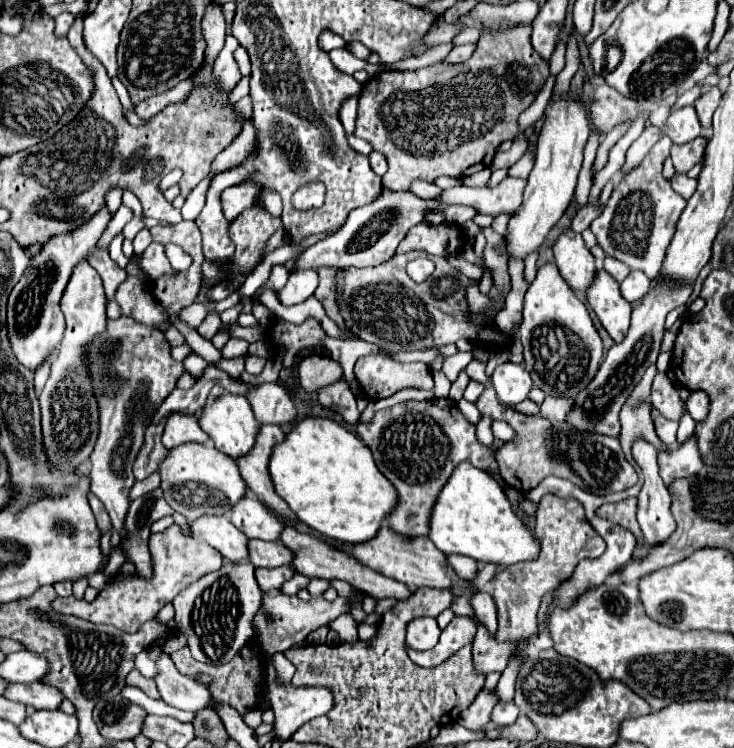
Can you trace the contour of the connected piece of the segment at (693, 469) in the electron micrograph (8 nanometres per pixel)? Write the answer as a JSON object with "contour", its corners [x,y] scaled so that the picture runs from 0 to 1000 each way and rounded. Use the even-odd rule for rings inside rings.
{"contour":[[[943,584],[932,595],[921,595],[913,606],[907,603],[896,606],[896,622],[899,622],[899,638],[907,651],[913,651],[918,640],[948,635],[956,627],[948,587]]]}

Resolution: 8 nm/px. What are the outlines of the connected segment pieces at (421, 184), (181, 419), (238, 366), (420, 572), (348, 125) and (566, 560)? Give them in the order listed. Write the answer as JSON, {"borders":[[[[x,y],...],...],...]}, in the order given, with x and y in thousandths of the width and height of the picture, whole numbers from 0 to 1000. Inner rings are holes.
{"borders":[[[[567,239],[561,242],[561,250],[559,250],[559,258],[564,258],[567,263],[575,263],[575,266],[586,266],[586,263],[597,263],[602,253],[597,253],[591,245],[583,245],[578,239]]],[[[232,555],[221,582],[221,592],[234,600],[251,592],[283,592],[283,582],[275,576],[264,555]]],[[[324,477],[324,480],[302,480],[300,485],[294,485],[294,491],[300,491],[308,499],[313,499],[316,504],[327,504],[332,499],[332,477]]],[[[520,705],[520,710],[515,710],[515,715],[507,723],[490,726],[490,729],[466,729],[466,734],[477,737],[480,745],[490,747],[490,753],[518,763],[520,769],[529,769],[534,774],[542,774],[542,777],[553,779],[556,785],[561,785],[561,790],[567,790],[572,785],[608,787],[608,790],[616,793],[616,798],[643,798],[646,793],[651,793],[651,787],[640,777],[621,769],[621,763],[610,753],[608,742],[602,737],[597,737],[583,718],[578,718],[578,721],[564,718],[553,726],[534,707]]],[[[474,130],[463,146],[463,162],[474,180],[480,180],[485,172],[485,143],[488,143],[488,130]]],[[[741,662],[730,683],[730,718],[738,726],[736,745],[722,753],[689,758],[673,769],[673,803],[678,811],[678,844],[681,857],[719,857],[733,846],[733,814],[738,798],[760,787],[760,782],[782,766],[793,747],[812,747],[823,739],[826,726],[809,710],[796,689],[796,678],[785,667],[763,667],[757,662]]]]}

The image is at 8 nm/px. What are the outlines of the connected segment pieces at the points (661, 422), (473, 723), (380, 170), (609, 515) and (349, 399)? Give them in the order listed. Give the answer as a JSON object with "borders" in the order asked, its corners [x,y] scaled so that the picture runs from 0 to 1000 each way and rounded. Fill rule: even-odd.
{"borders":[[[[888,547],[888,563],[894,568],[894,579],[896,584],[907,592],[907,595],[918,595],[921,592],[921,576],[924,576],[924,566],[905,560],[896,547]]],[[[657,921],[651,926],[646,940],[627,956],[624,967],[635,975],[646,975],[654,977],[668,967],[668,953],[673,948],[673,943],[678,940],[678,929],[673,921]]],[[[507,202],[504,207],[501,207],[501,213],[504,213],[504,223],[507,223],[507,229],[512,231],[512,234],[523,234],[526,231],[526,226],[529,226],[529,218],[526,218],[526,213],[518,207],[518,205],[512,205],[512,202]]],[[[856,664],[845,672],[831,672],[831,675],[820,675],[815,680],[815,689],[828,697],[837,697],[853,707],[858,707],[869,721],[872,721],[872,705],[866,699],[866,664]]],[[[469,507],[436,520],[433,539],[444,547],[452,547],[455,552],[466,555],[471,566],[488,566],[490,549],[485,544],[485,531],[480,528],[474,512]]]]}

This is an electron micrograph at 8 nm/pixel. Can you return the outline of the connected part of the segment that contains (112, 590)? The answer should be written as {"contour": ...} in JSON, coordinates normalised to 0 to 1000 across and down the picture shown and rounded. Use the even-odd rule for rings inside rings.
{"contour":[[[234,702],[221,713],[204,715],[204,742],[207,742],[207,758],[210,758],[207,777],[199,777],[193,771],[183,771],[183,774],[155,771],[153,779],[142,790],[136,790],[134,798],[123,806],[104,798],[90,798],[90,801],[79,798],[71,806],[71,811],[87,822],[104,822],[125,833],[147,833],[172,846],[185,846],[193,833],[210,828],[213,820],[226,806],[232,806],[251,785],[272,774],[278,766],[286,766],[302,758],[302,742],[294,734],[289,734],[283,726],[270,723],[264,718],[251,718],[243,702]]]}

